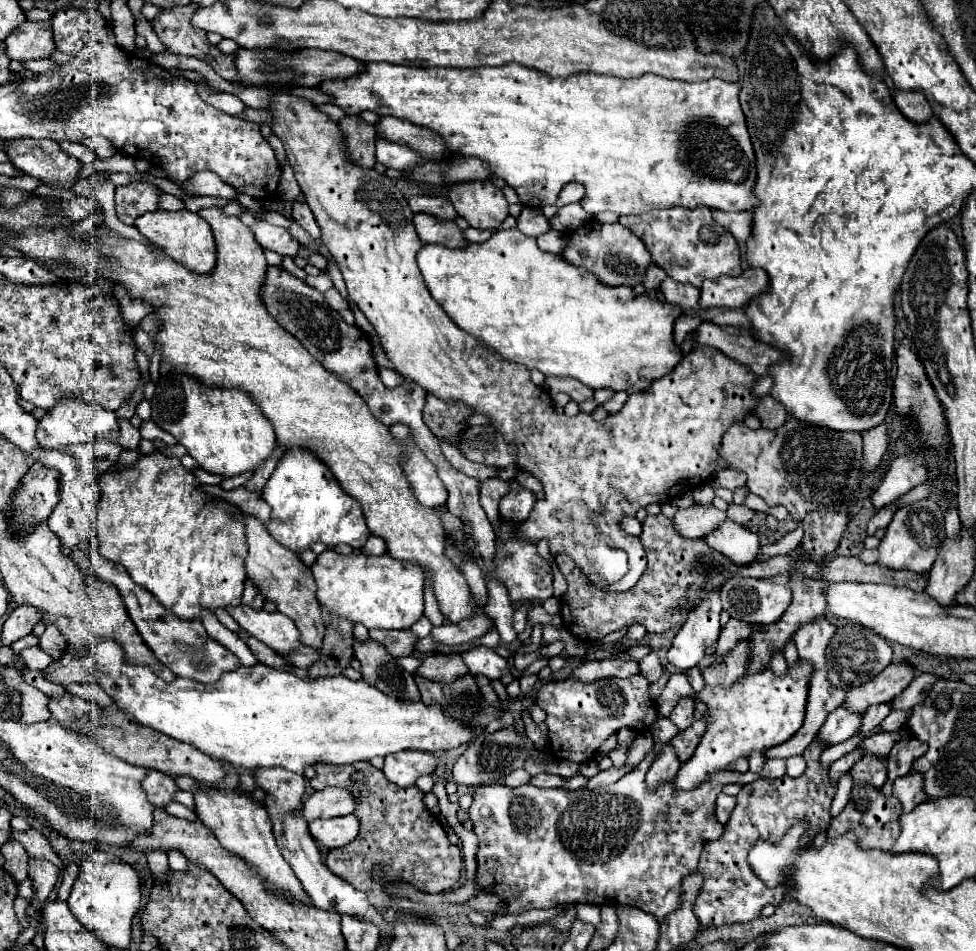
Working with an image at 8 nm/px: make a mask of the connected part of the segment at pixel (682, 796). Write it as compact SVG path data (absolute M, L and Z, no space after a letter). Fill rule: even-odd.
M648 752L646 758L632 772L628 772L624 778L620 778L616 784L610 784L606 788L596 788L596 790L588 790L588 788L580 788L580 790L556 788L556 790L552 790L552 788L536 788L532 784L522 784L518 788L510 788L510 786L504 786L504 784L486 784L486 786L476 788L474 790L474 802L472 802L468 812L470 812L470 820L474 824L474 832L476 832L478 840L480 840L480 848L478 848L478 884L484 888L484 892L492 892L492 894L502 896L508 902L506 912L510 912L510 914L518 914L518 912L524 912L524 910L530 910L530 908L552 908L556 904L578 904L578 902L580 904L598 904L598 906L626 904L626 906L636 906L636 908L656 916L658 924L662 924L664 918L670 912L680 908L682 894L684 894L682 892L682 880L696 870L704 842L706 840L716 840L724 832L724 826L718 824L718 820L714 816L714 802L716 802L716 796L722 790L722 786L726 782L746 784L746 782L754 782L758 778L781 778L786 774L786 760L769 759L765 762L763 769L754 774L751 771L747 771L746 774L718 772L718 776L714 776L714 780L708 780L706 784L698 786L696 790L678 792L678 796L674 796L674 790L670 788L670 784L660 786L656 792L650 792L646 788L644 776L646 776L646 770L650 768L650 764L652 764L652 752ZM664 810L668 810L670 816L658 816L658 812L664 812Z

